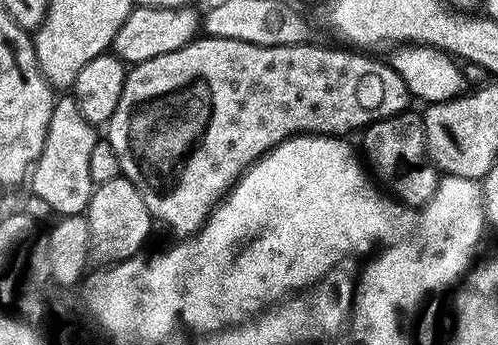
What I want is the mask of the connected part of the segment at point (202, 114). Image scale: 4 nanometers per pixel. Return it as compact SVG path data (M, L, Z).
M206 35L198 36L196 39L189 42L188 45L184 45L181 49L176 49L171 51L167 55L159 55L155 59L147 59L146 61L136 62L126 72L125 75L125 86L123 87L123 95L119 95L119 107L115 107L115 115L111 115L107 126L107 139L111 143L111 147L115 147L115 155L119 155L119 167L121 168L121 176L125 177L131 183L135 183L135 187L139 190L139 195L143 195L143 203L147 203L147 211L153 217L154 222L158 226L161 225L165 229L170 229L171 232L177 236L177 239L188 239L194 234L201 232L201 226L204 225L205 221L213 213L213 208L218 205L222 199L224 199L226 193L233 188L233 185L240 177L245 174L245 170L250 169L258 159L260 159L263 154L271 152L279 143L283 143L287 139L292 137L299 137L302 135L320 135L323 137L341 137L342 135L349 135L345 133L356 134L358 131L364 130L365 126L375 123L379 119L387 119L391 115L399 115L400 113L406 112L410 108L409 103L411 103L411 96L408 91L407 84L403 81L403 78L399 73L392 69L389 65L388 60L381 59L381 61L376 61L373 57L368 57L368 52L365 51L354 51L349 47L341 47L345 49L332 49L329 45L315 45L316 43L308 43L302 45L293 46L256 46L255 43L233 41L231 38L219 38L211 37Z

